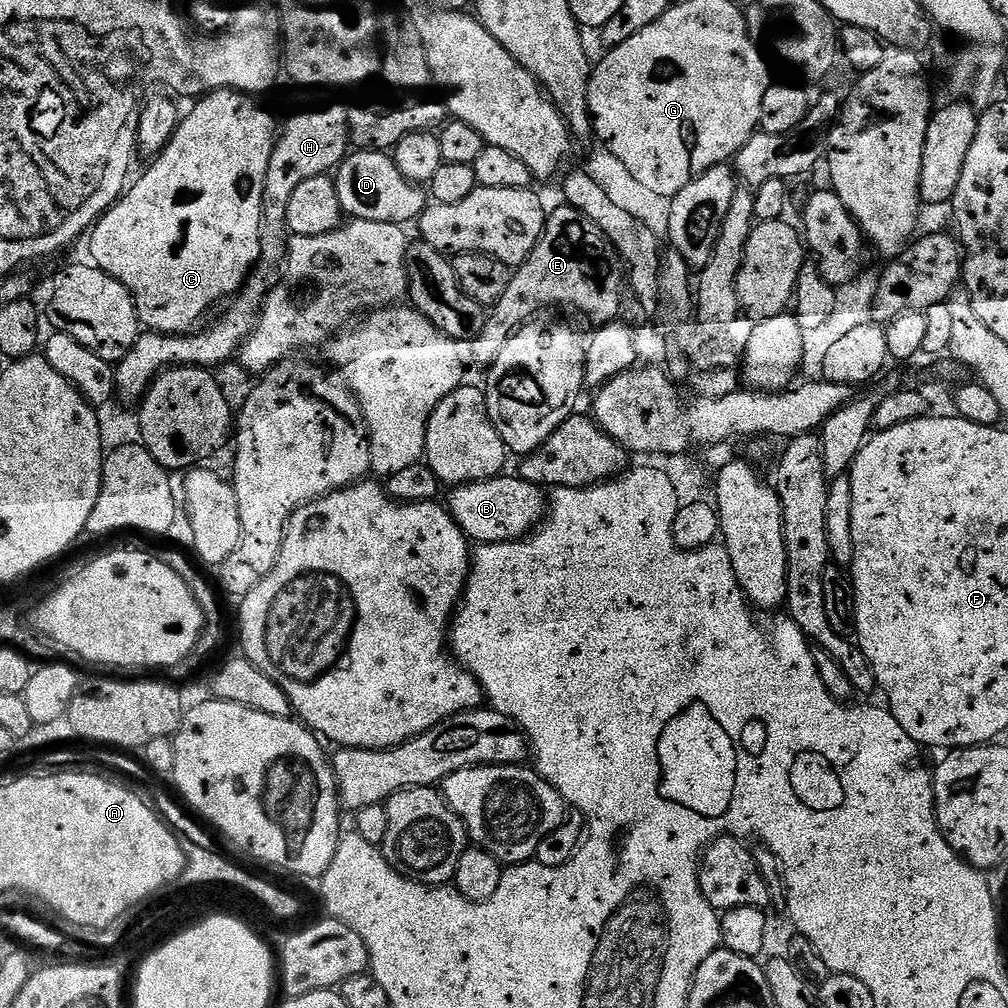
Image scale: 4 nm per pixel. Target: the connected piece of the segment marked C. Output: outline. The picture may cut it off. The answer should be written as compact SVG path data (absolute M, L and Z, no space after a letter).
M222 88L218 92L209 92L203 98L197 99L195 103L193 103L196 105L194 105L189 112L186 112L186 115L183 117L183 119L181 119L180 125L176 127L175 134L170 138L170 142L164 148L163 152L161 152L155 160L151 161L151 163L147 165L148 169L146 169L145 172L137 178L136 185L134 185L134 180L134 183L127 189L127 191L125 191L124 195L121 196L120 199L117 200L116 203L113 204L112 207L109 208L99 220L96 221L94 227L91 229L90 235L87 237L87 240L89 239L88 252L90 255L92 255L92 257L90 257L91 263L95 265L95 267L101 268L101 270L106 274L110 274L110 278L114 278L118 282L122 282L122 286L126 286L126 290L132 295L133 302L136 303L136 312L138 315L140 315L141 325L143 325L145 329L154 332L162 332L165 334L191 333L193 329L197 327L195 324L198 323L199 320L202 319L203 316L206 315L207 312L210 311L220 299L223 298L223 296L228 296L227 298L235 297L237 293L243 289L244 285L248 283L250 277L253 275L254 269L252 269L252 267L254 267L259 260L262 260L262 239L260 240L260 232L262 233L262 229L264 228L264 187L266 186L266 174L270 170L270 158L272 157L274 146L276 145L276 137L278 135L278 120L276 124L275 118L272 117L271 110L268 108L263 108L263 106L260 105L256 100L259 99L257 99L255 95L247 92L234 92L230 88Z

